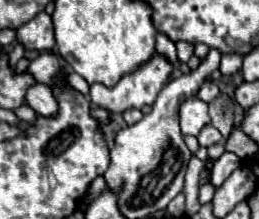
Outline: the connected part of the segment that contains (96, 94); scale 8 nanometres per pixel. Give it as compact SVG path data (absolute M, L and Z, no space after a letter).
M155 54L147 64L123 76L121 82L113 88L107 88L103 84L93 84L89 98L95 106L105 108L111 114L123 114L125 110L153 104L157 92L161 92L163 84L171 76L171 70L173 64L169 64L163 56Z

